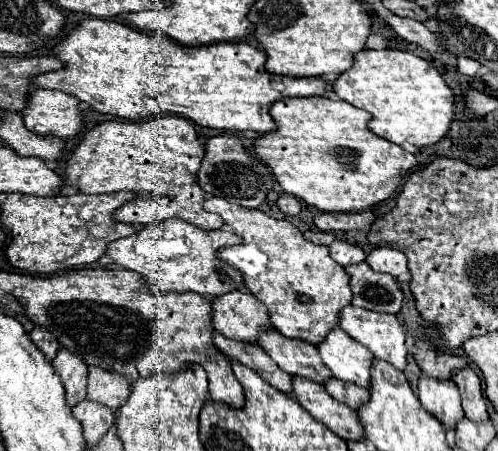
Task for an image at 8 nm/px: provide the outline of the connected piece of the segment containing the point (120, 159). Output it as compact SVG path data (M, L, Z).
M156 116L142 122L108 120L96 124L82 134L82 140L68 156L64 174L82 194L102 192L132 192L154 194L154 200L132 200L114 212L118 222L144 226L158 220L180 218L202 230L216 230L224 222L216 214L202 208L204 190L196 186L196 172L204 156L204 146L198 142L190 120L182 116Z

